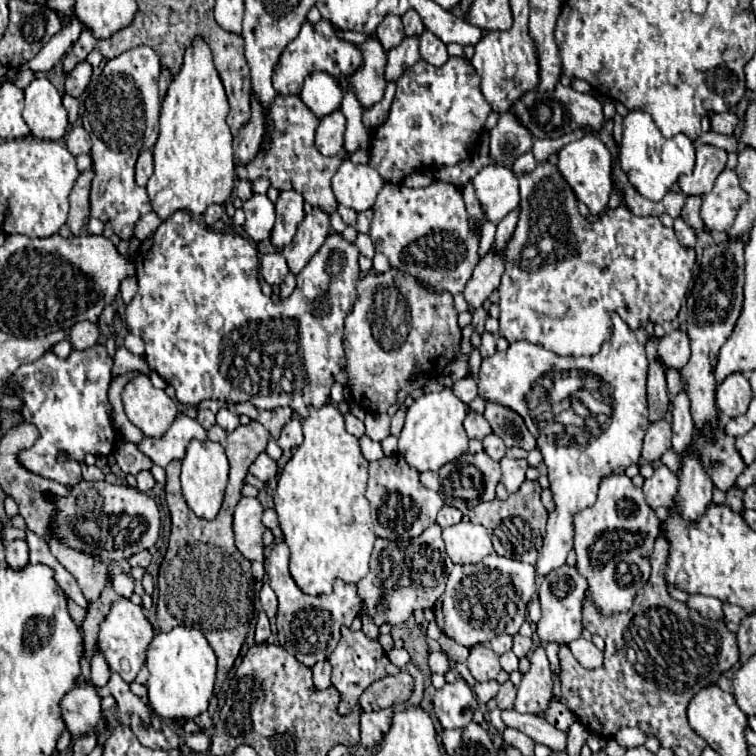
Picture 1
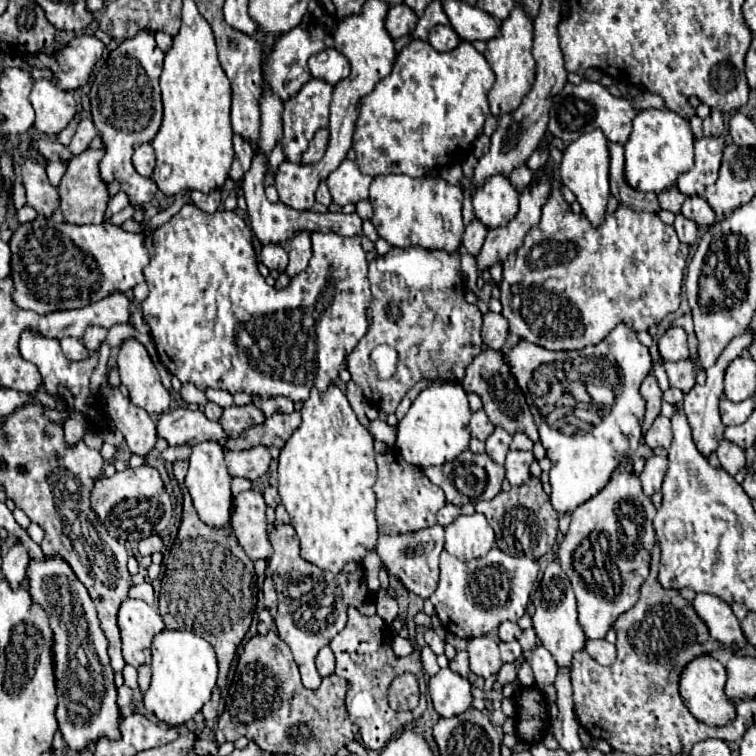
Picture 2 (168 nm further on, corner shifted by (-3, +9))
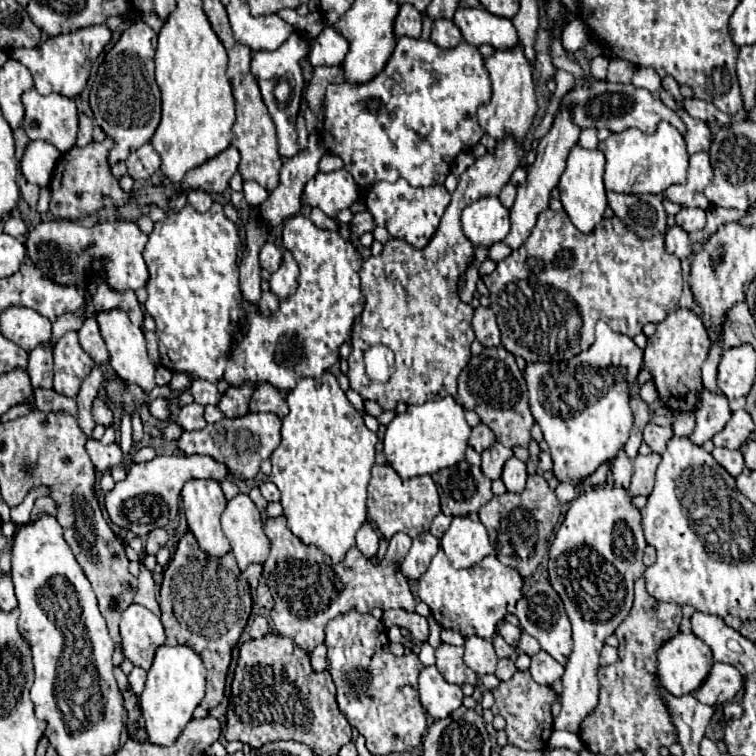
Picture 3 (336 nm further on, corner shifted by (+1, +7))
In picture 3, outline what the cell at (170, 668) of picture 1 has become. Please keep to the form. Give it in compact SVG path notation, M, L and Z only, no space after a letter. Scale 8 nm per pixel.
M187 644L159 646L147 676L145 690L139 698L141 714L145 718L145 730L149 730L149 742L159 746L171 746L193 718L193 710L205 696L207 668L203 658Z

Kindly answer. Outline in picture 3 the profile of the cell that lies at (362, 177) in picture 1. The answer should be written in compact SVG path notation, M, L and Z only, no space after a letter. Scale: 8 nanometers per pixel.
M347 170L319 172L305 186L305 198L309 206L319 206L327 216L349 208L357 200L357 184Z

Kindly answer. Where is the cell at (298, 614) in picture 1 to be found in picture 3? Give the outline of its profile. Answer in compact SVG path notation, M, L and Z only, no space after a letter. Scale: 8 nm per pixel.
M285 516L269 518L265 522L265 534L271 540L271 552L267 562L263 564L263 578L273 594L275 606L271 610L271 622L281 636L287 636L305 652L313 652L325 638L325 626L339 614L347 610L371 612L373 608L389 610L389 608L405 608L407 612L415 612L415 600L409 590L409 582L405 576L393 568L395 562L401 562L409 552L411 536L405 532L397 532L389 540L389 550L381 562L381 570L353 546L341 564L331 562L319 550L301 546L301 540L293 536L287 528Z

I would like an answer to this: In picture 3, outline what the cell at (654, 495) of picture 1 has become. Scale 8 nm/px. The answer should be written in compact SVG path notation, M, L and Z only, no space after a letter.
M647 454L647 456L637 456L633 460L635 464L635 474L633 474L633 480L631 480L631 486L629 486L629 492L633 496L649 496L651 490L653 490L653 482L655 482L655 470L661 462L661 456L659 454Z

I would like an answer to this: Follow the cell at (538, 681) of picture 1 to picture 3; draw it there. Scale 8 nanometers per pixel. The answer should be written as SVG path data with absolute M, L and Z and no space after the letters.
M537 652L535 656L531 656L531 668L529 668L533 680L541 686L549 686L555 680L559 680L563 676L563 666L553 660L547 652Z

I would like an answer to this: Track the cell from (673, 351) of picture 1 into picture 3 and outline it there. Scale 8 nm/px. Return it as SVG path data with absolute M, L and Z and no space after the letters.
M677 308L673 310L665 322L657 324L657 332L647 340L645 348L645 368L651 370L659 398L665 402L667 408L675 412L689 412L695 408L701 384L701 366L709 352L709 336L699 316L691 314L689 310Z

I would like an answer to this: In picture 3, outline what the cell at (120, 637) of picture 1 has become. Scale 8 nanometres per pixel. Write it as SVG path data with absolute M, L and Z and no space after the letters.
M131 604L121 616L123 656L143 670L149 670L155 650L165 642L159 616L139 604Z

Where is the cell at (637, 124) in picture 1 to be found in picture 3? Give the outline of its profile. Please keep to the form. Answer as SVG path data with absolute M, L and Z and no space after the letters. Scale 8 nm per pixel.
M659 122L653 134L643 134L641 130L627 130L621 134L611 134L599 144L605 154L605 188L621 194L661 194L671 184L685 182L689 168L689 154L685 150L685 140L679 130L669 122Z

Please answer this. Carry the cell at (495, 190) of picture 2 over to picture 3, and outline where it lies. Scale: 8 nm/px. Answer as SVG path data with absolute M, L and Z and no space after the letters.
M483 196L463 210L463 232L473 244L491 246L509 234L509 208L497 196Z

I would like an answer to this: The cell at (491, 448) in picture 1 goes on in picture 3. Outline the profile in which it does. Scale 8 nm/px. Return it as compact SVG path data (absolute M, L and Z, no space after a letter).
M495 442L493 446L489 446L483 452L483 462L481 462L481 470L491 478L497 480L501 476L503 464L513 456L511 448L505 448L501 442Z

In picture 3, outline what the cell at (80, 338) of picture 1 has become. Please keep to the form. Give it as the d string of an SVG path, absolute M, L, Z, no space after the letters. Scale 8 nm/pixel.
M87 318L85 324L81 326L81 330L79 330L79 344L83 346L83 350L97 364L103 364L109 358L107 348L105 348L105 342L103 342L103 336L99 332L99 326L97 326L97 320L95 318Z

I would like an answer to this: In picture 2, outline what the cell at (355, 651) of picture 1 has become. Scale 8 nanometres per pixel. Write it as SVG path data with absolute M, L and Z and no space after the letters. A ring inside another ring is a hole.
M351 606L345 628L331 640L329 646L337 658L335 674L347 680L347 698L345 698L347 712L349 712L349 718L353 720L353 724L359 726L365 748L381 750L393 736L397 736L397 732L411 726L425 712L427 682L425 682L425 674L423 674L421 654L419 654L419 650L413 650L411 656L407 656L407 658L395 656L391 650L391 630L379 616L371 616L371 618L363 616L357 608ZM405 672L411 672L417 676L419 688L421 688L421 700L413 712L395 712L389 706L387 692L389 692L391 682Z

